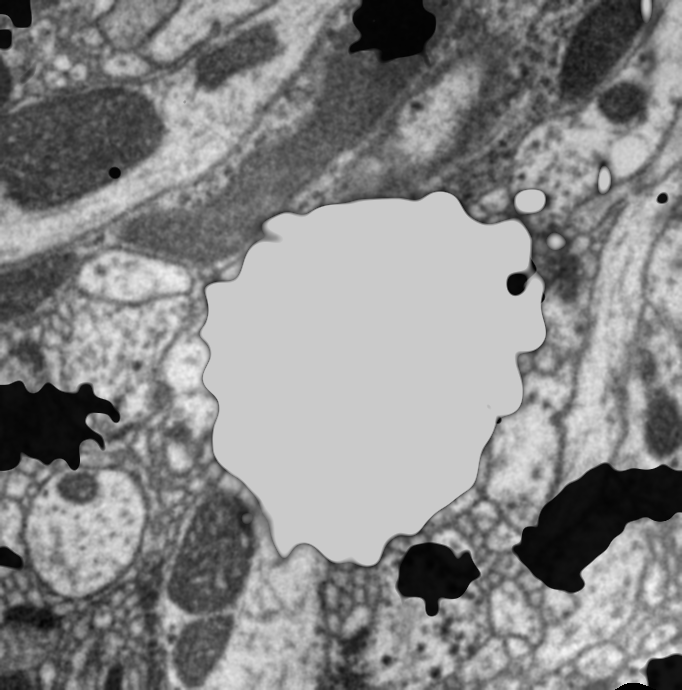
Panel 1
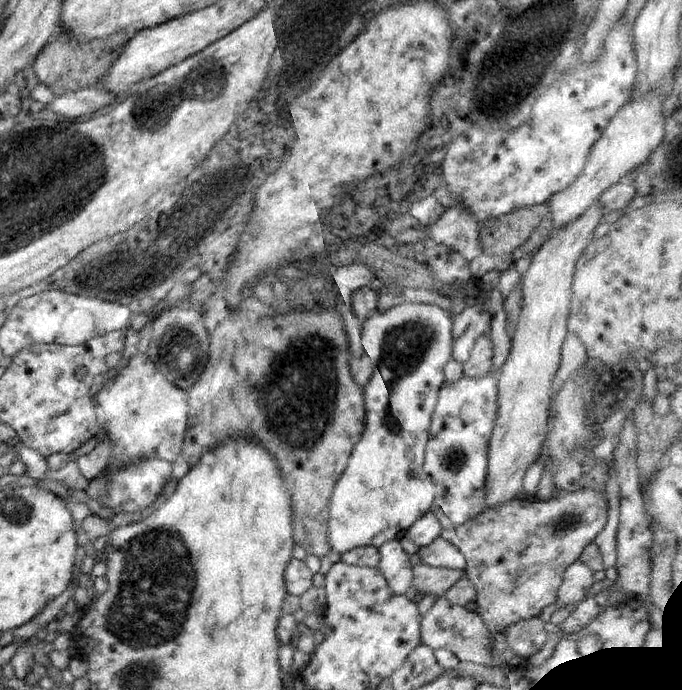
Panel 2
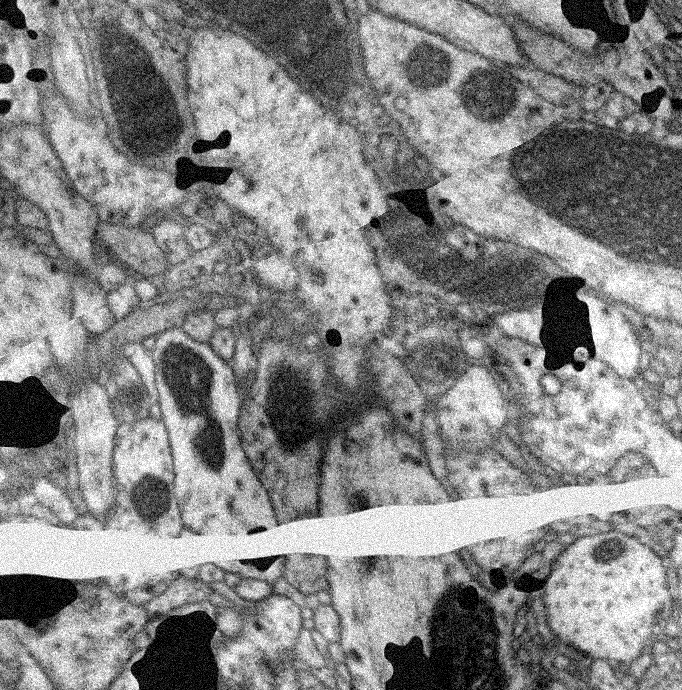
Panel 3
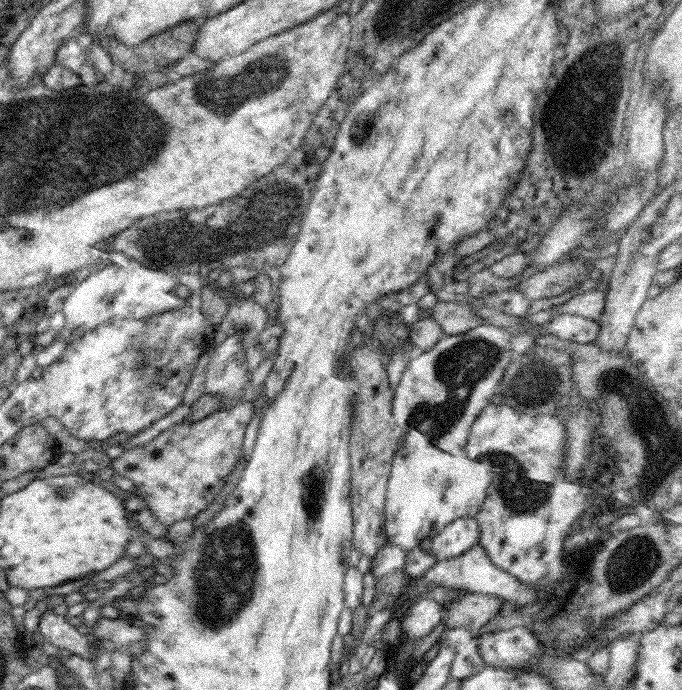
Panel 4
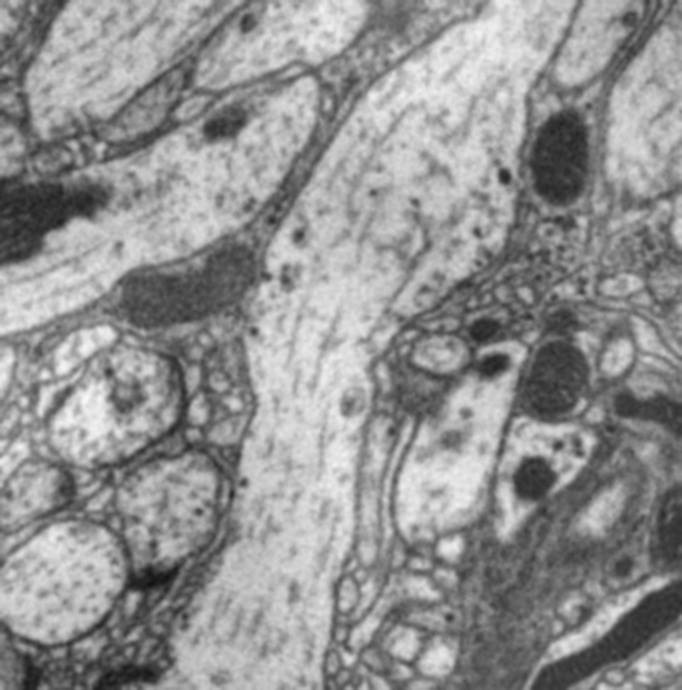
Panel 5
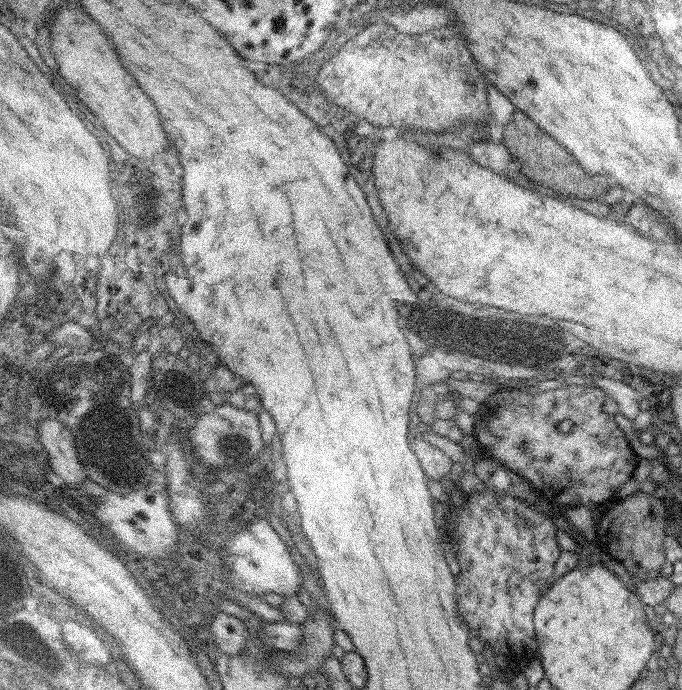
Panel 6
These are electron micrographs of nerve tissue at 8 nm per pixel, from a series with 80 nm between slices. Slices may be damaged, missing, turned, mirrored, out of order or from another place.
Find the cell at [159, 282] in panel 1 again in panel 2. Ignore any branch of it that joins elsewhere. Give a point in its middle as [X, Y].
[52, 317]

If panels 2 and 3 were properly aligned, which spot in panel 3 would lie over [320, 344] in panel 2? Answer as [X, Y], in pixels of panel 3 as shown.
[277, 355]

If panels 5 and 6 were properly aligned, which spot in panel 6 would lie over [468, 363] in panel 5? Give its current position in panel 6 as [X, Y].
[202, 439]

